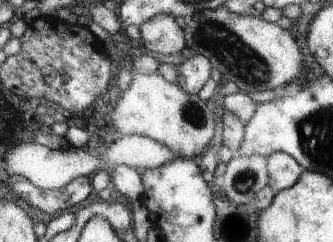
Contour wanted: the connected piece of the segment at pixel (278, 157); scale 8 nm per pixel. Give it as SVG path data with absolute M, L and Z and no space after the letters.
M282 151L267 156L267 169L270 173L270 186L275 192L283 191L299 182L308 171L295 159Z

